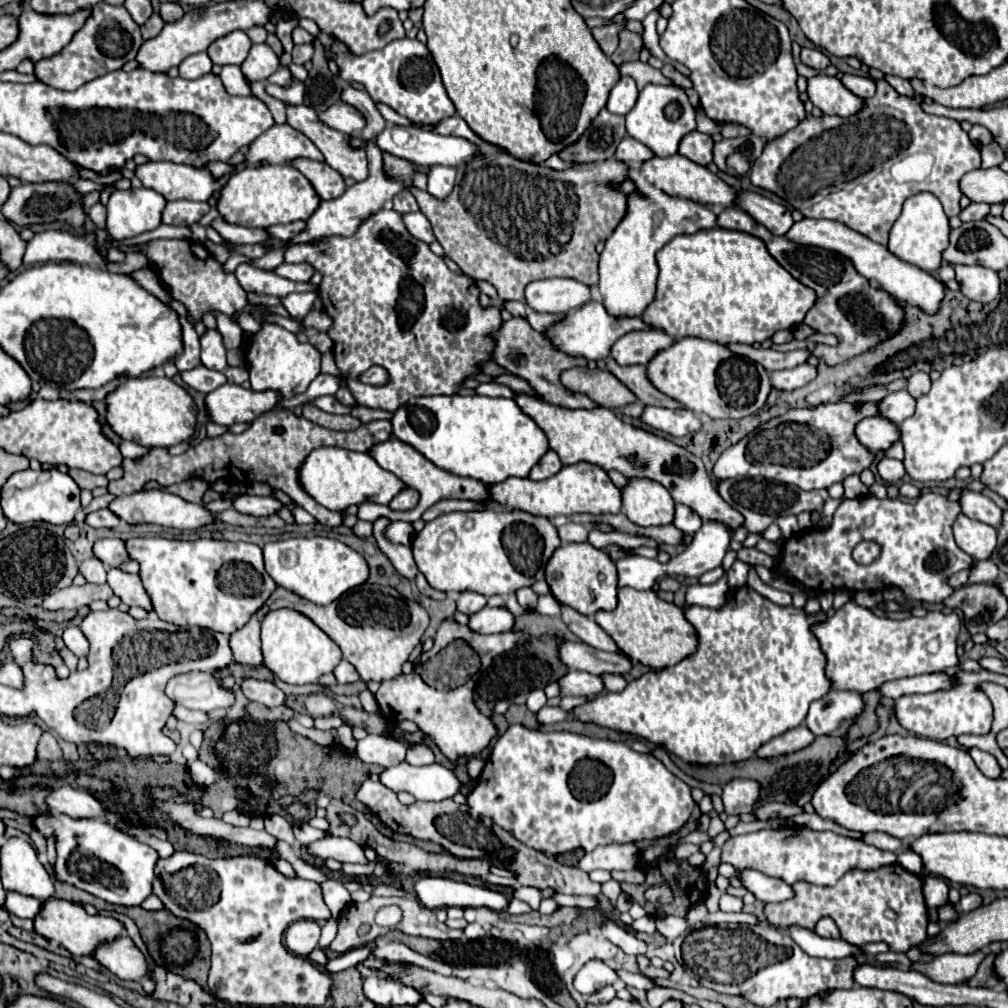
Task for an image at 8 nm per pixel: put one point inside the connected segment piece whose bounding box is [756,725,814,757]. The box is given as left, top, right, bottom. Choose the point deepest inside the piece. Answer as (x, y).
(799, 737)

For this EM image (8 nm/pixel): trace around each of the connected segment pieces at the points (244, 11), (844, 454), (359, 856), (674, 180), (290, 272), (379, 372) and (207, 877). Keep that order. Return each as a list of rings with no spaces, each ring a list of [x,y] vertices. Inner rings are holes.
[[[228,1],[228,3],[196,7],[188,13],[184,13],[182,19],[178,19],[174,23],[166,23],[164,29],[154,39],[144,41],[142,47],[138,49],[136,61],[142,69],[148,69],[152,73],[166,73],[170,67],[178,67],[188,55],[206,51],[210,47],[210,43],[216,41],[218,37],[224,37],[236,29],[248,31],[250,27],[264,25],[266,21],[276,23],[266,1]]]
[[[828,403],[812,409],[790,409],[728,447],[716,461],[712,477],[764,477],[798,485],[804,491],[828,489],[832,483],[844,481],[848,475],[860,473],[872,463],[874,453],[860,447],[860,443],[856,443],[856,435],[852,435],[856,419],[864,419],[868,415],[876,415],[876,403]]]
[[[324,837],[320,841],[308,843],[306,851],[312,857],[320,857],[320,859],[336,859],[340,863],[366,863],[364,859],[364,849],[354,843],[352,839],[344,839],[344,837]]]
[[[672,155],[672,157],[652,157],[644,163],[640,163],[638,171],[658,189],[662,189],[664,193],[672,195],[672,197],[682,197],[682,199],[690,199],[696,201],[700,205],[732,205],[734,197],[736,197],[736,189],[726,185],[718,175],[714,175],[712,171],[708,171],[706,167],[692,163],[690,159],[684,159],[682,155]]]
[[[282,263],[274,269],[274,273],[284,279],[290,279],[290,281],[310,281],[310,277],[314,275],[312,265],[308,265],[308,263],[298,263],[298,265]]]
[[[372,366],[362,375],[364,383],[368,385],[386,385],[388,383],[388,371],[381,366]]]
[[[174,851],[170,857],[158,859],[154,871],[164,873],[160,873],[160,879],[152,881],[152,893],[172,915],[200,927],[212,943],[210,993],[228,1003],[254,1007],[322,1007],[326,1003],[332,989],[330,975],[312,961],[292,955],[282,943],[284,929],[290,923],[300,919],[330,919],[320,883],[286,877],[268,859],[256,855],[208,859],[188,851]],[[192,863],[204,863],[204,867]]]

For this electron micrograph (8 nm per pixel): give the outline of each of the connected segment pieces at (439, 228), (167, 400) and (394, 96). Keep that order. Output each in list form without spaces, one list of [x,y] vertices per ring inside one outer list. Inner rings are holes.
[[[494,153],[488,155],[488,159],[480,159],[480,163],[468,163],[468,167],[458,167],[458,175],[456,175],[456,185],[452,195],[448,197],[448,203],[440,203],[438,199],[432,199],[432,195],[428,195],[428,191],[420,191],[416,187],[410,187],[412,195],[416,195],[416,201],[420,205],[420,211],[428,217],[428,221],[432,223],[434,235],[438,239],[438,243],[444,247],[446,257],[450,257],[452,261],[456,261],[460,265],[460,269],[472,277],[472,279],[484,279],[488,283],[492,283],[498,291],[500,299],[514,299],[514,301],[524,301],[524,287],[532,281],[538,279],[546,279],[546,277],[568,277],[568,279],[576,279],[588,287],[598,283],[598,253],[596,253],[596,245],[602,239],[608,239],[612,235],[612,231],[618,227],[618,223],[624,219],[626,215],[626,199],[624,195],[612,195],[612,191],[604,191],[604,187],[596,187],[596,183],[592,183],[592,175],[600,175],[600,179],[618,179],[614,169],[620,169],[618,175],[626,175],[626,165],[620,161],[604,161],[594,165],[592,169],[586,171],[576,171],[576,169],[564,169],[564,171],[554,171],[548,169],[540,163],[532,163],[526,159],[518,159],[514,155],[504,155],[504,153]]]
[[[134,377],[104,397],[106,423],[122,439],[144,447],[172,447],[186,441],[196,427],[196,407],[190,395],[168,377]]]
[[[398,39],[388,43],[382,49],[368,51],[364,55],[354,53],[338,53],[336,55],[340,77],[346,83],[360,83],[374,103],[384,103],[392,107],[396,113],[408,117],[414,123],[430,123],[436,125],[446,117],[456,115],[454,103],[450,101],[440,71],[424,43],[418,39]]]

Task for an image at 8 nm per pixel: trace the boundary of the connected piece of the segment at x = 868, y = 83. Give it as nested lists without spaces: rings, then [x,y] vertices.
[[[844,75],[842,77],[842,83],[858,97],[862,99],[868,99],[876,93],[876,83],[868,77],[858,77],[858,75]]]

